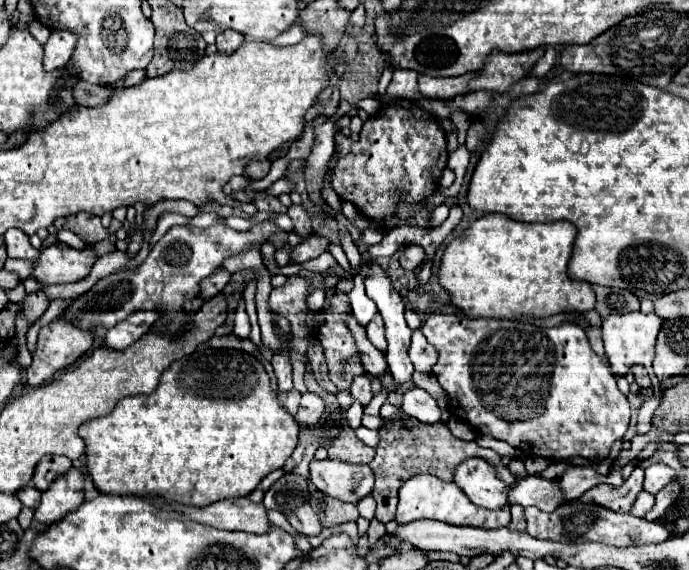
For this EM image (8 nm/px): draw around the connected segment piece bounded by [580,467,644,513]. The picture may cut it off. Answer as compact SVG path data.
M636 467L632 471L632 475L628 477L628 481L624 481L624 485L620 485L620 487L596 485L596 487L588 489L586 495L580 497L580 501L592 501L592 503L600 503L612 511L630 513L632 503L636 501L638 493L642 491L642 483L644 483L644 469Z

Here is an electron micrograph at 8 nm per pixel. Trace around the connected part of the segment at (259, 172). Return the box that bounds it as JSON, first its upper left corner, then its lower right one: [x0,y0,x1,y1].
[248,161,270,179]

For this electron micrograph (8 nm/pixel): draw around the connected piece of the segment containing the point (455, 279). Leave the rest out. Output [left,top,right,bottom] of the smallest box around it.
[440,213,594,319]

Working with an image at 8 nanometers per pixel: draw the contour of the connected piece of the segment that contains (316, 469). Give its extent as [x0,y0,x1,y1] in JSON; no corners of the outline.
[310,459,374,503]

